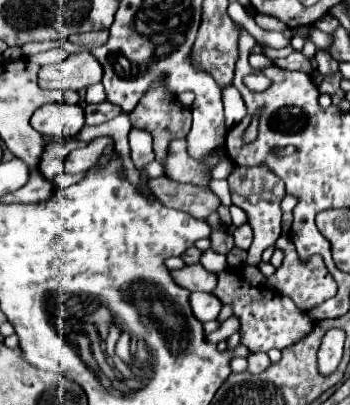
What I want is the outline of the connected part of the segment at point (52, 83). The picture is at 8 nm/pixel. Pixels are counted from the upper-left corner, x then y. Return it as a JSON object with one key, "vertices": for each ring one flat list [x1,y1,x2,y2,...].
{"vertices":[[87,51,69,55,65,61,57,63,57,65,41,67,39,73,41,73,39,85,43,85,45,89,75,89,75,91,79,91,89,85,101,83,101,79,103,79,103,67]]}

